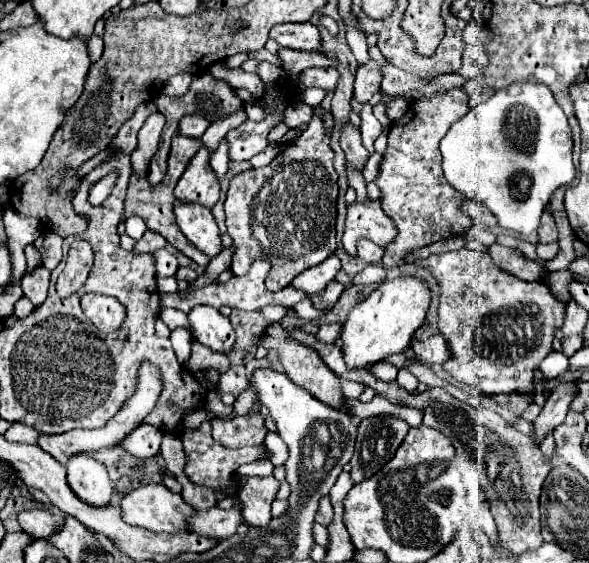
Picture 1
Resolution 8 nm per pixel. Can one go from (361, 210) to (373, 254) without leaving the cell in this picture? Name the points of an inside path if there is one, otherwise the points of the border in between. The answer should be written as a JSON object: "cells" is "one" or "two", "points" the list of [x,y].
{"cells":"two","points":[[357,255],[357,242],[360,241],[360,239],[367,239],[368,241],[372,241],[372,243],[375,243],[377,246],[384,248]]}

